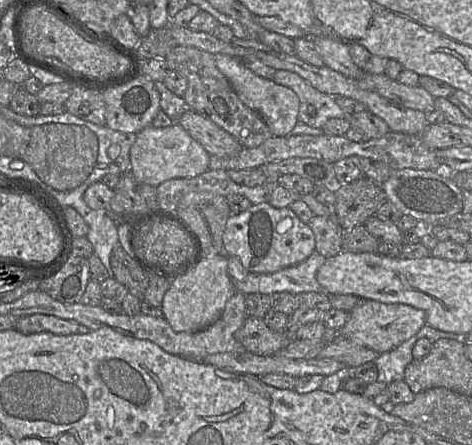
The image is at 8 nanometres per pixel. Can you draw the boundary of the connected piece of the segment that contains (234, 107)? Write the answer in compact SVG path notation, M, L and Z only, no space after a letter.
M177 45L165 60L168 69L181 73L187 79L187 90L183 99L189 109L213 121L231 134L243 147L257 147L273 136L259 114L239 99L229 81L216 67L213 54L195 47Z

